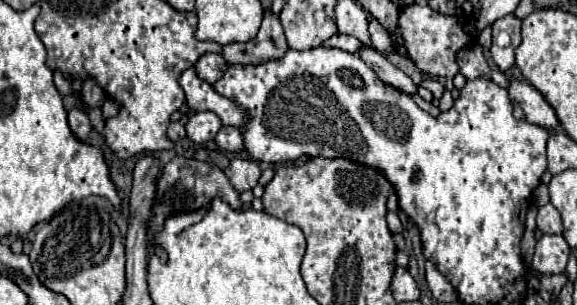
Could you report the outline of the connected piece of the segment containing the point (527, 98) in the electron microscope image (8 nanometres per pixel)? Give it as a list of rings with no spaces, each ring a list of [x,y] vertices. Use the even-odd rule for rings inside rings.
[[[510,81],[508,95],[514,103],[514,117],[526,119],[528,123],[552,129],[558,125],[554,109],[546,103],[542,93],[526,81]]]

